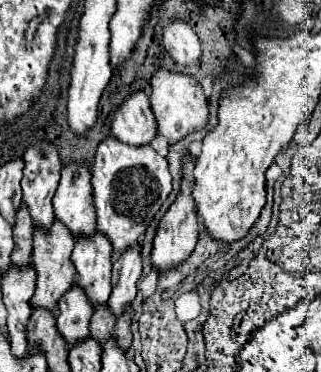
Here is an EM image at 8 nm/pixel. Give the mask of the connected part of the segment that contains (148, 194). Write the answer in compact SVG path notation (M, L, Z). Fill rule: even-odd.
M116 137L100 141L94 165L92 165L92 187L98 231L108 235L114 251L124 251L138 243L148 227L148 221L158 213L160 205L172 191L172 177L168 163L150 145L126 145Z

